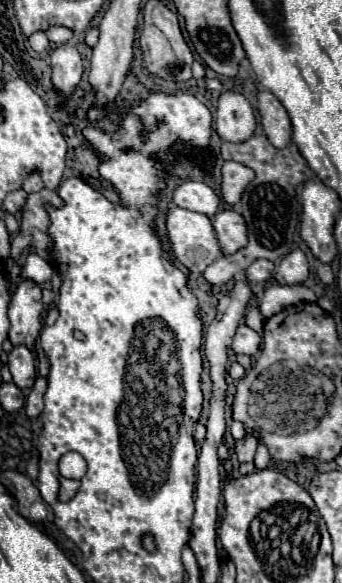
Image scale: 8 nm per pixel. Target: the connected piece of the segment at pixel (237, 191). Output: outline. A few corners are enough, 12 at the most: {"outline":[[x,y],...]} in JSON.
{"outline":[[235,161],[223,165],[221,199],[235,205],[249,181],[251,169]]}

